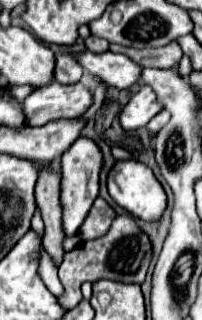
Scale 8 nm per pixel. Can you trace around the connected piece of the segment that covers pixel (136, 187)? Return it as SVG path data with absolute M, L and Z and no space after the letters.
M136 159L116 161L108 173L108 193L134 217L156 221L166 209L166 193L154 173Z

